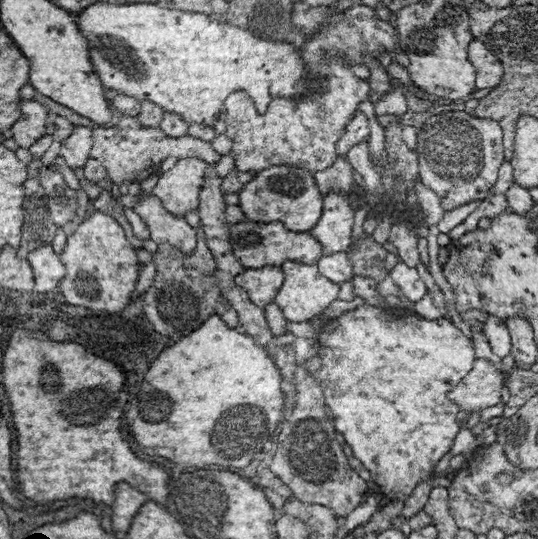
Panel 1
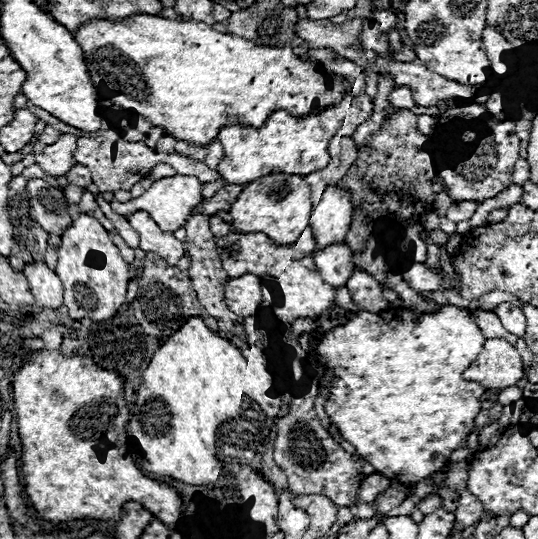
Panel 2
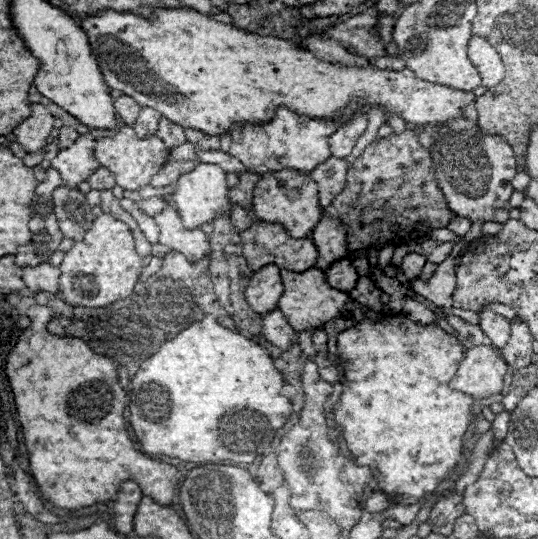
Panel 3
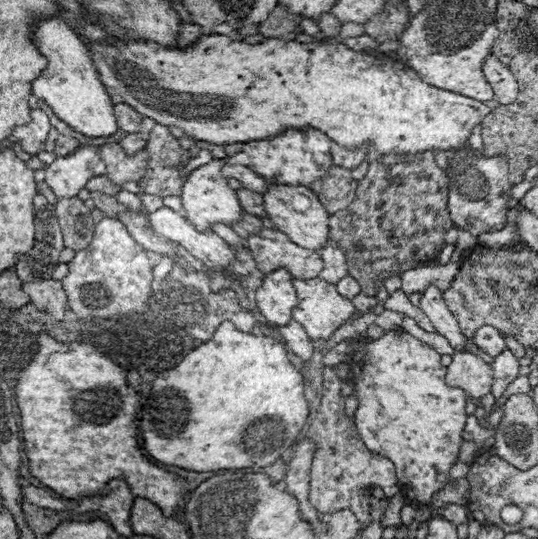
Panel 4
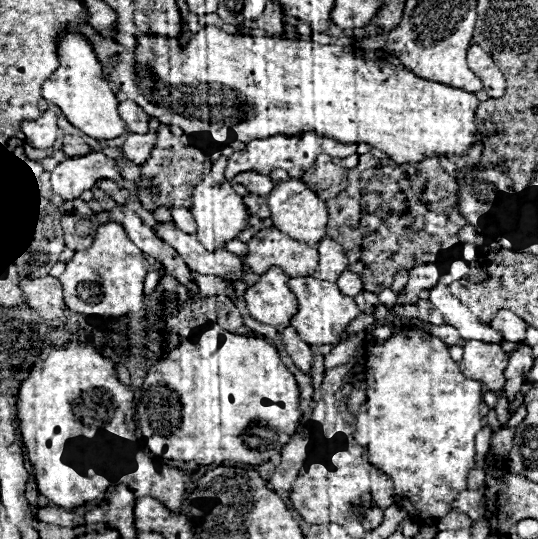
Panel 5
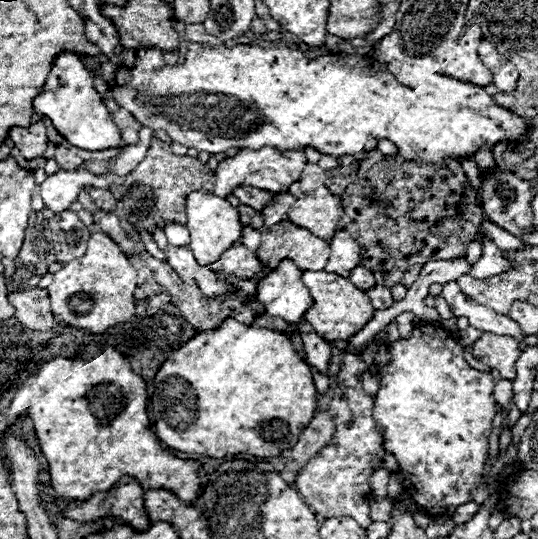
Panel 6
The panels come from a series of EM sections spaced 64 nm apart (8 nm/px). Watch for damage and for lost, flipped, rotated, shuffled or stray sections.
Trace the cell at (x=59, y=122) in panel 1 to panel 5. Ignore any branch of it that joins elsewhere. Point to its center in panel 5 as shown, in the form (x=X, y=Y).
(x=74, y=147)

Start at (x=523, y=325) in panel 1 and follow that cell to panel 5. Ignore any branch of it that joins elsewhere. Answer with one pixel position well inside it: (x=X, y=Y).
(x=521, y=362)

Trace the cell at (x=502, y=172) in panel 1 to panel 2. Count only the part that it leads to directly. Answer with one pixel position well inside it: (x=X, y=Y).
(x=521, y=173)

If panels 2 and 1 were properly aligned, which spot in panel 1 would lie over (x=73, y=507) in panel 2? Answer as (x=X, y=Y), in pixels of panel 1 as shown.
(x=68, y=491)

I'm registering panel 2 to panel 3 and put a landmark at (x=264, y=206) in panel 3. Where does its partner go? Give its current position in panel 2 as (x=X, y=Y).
(x=247, y=219)

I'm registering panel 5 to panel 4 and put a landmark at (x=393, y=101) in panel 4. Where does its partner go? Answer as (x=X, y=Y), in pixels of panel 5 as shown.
(x=384, y=96)

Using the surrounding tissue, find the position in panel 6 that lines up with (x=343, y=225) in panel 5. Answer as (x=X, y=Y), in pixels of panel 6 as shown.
(x=354, y=216)

